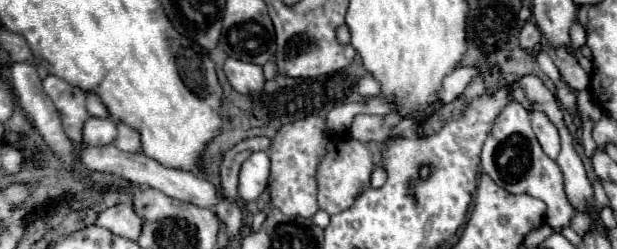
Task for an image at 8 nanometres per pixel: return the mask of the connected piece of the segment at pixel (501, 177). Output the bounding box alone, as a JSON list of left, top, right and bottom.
[480,97,576,227]

